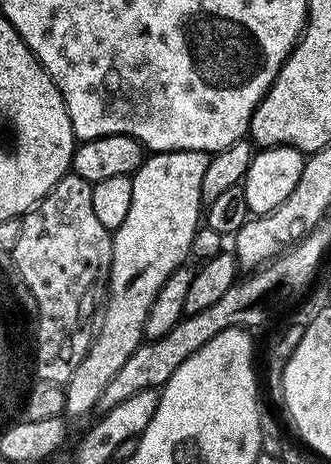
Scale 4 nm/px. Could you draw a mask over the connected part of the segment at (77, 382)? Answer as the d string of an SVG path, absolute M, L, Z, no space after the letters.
M159 151L151 154L132 176L132 209L124 217L124 225L112 233L114 248L110 262L110 296L106 299L106 308L102 311L102 324L93 332L90 347L85 357L76 365L76 373L64 385L66 392L65 414L86 415L97 408L100 393L108 386L108 381L116 377L120 365L132 357L132 353L144 341L145 318L160 293L161 287L168 281L169 275L183 266L190 255L192 237L200 226L200 212L204 204L200 197L200 185L204 182L204 172L208 169L210 155L204 151Z

